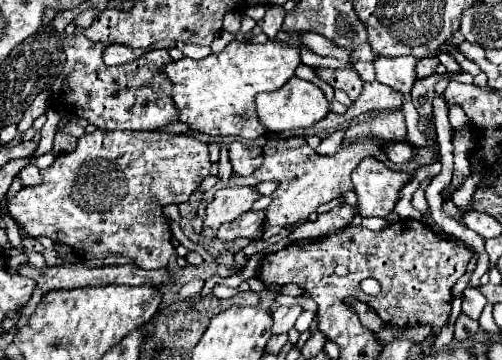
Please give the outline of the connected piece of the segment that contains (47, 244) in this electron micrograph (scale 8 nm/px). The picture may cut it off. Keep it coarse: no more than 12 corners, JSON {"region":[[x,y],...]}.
{"region":[[46,236],[37,241],[44,246],[43,257],[49,265],[57,265],[57,251]]}

